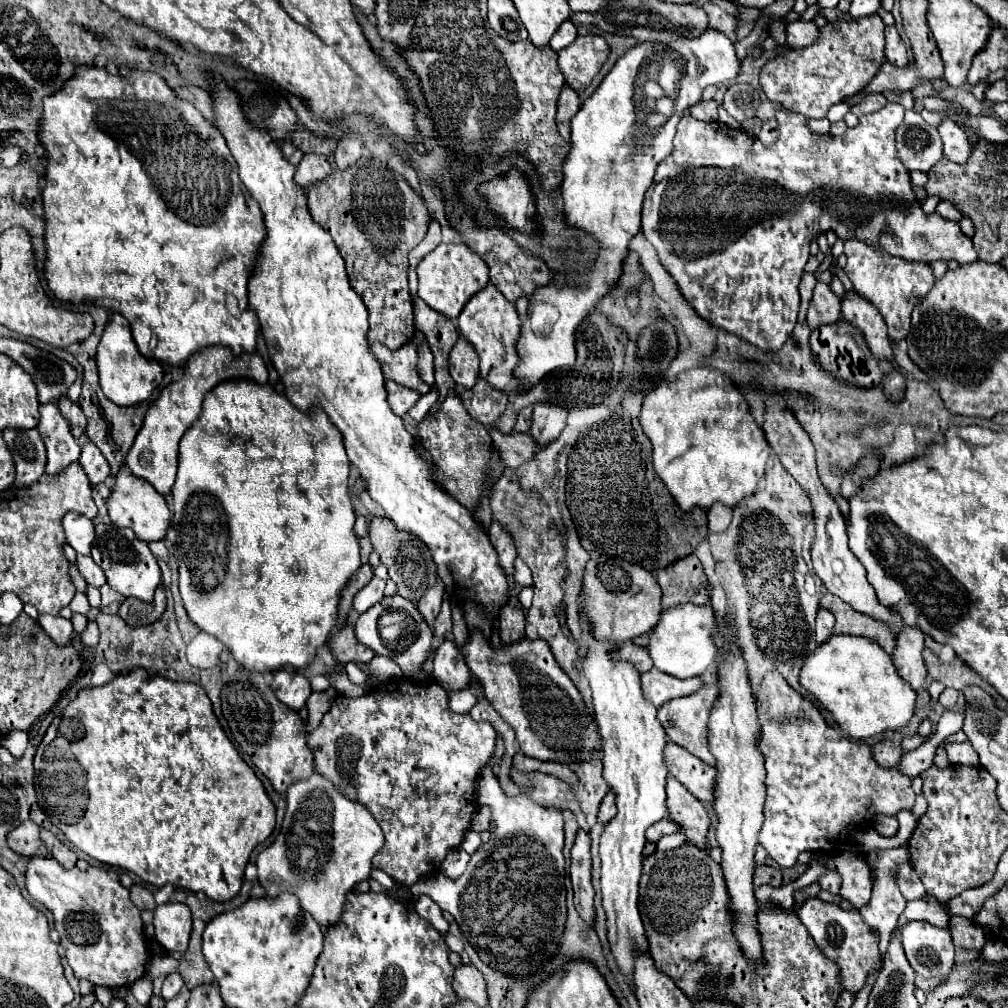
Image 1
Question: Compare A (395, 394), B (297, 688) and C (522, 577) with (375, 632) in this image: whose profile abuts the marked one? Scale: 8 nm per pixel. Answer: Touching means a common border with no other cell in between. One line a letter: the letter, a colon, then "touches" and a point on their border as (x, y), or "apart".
A: apart
B: apart
C: apart

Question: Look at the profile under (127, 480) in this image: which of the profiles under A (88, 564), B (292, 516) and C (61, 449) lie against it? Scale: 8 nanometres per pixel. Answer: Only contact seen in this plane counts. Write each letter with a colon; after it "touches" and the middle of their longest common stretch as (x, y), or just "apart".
A: apart
B: touches (171, 511)
C: apart

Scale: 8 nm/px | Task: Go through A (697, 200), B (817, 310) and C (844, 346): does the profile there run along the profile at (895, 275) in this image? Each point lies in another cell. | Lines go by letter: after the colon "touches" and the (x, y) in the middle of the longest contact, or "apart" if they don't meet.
A: touches (887, 251)
B: apart
C: apart

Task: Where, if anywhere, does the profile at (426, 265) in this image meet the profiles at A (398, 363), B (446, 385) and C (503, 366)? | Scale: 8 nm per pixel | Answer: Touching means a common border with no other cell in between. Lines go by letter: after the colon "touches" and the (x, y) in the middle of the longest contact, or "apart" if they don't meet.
A: apart
B: touches (446, 316)
C: touches (469, 299)

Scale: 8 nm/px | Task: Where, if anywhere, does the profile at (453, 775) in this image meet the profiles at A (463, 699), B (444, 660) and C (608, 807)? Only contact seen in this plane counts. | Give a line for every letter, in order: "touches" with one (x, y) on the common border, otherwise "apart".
A: touches (449, 707)
B: touches (442, 686)
C: apart

